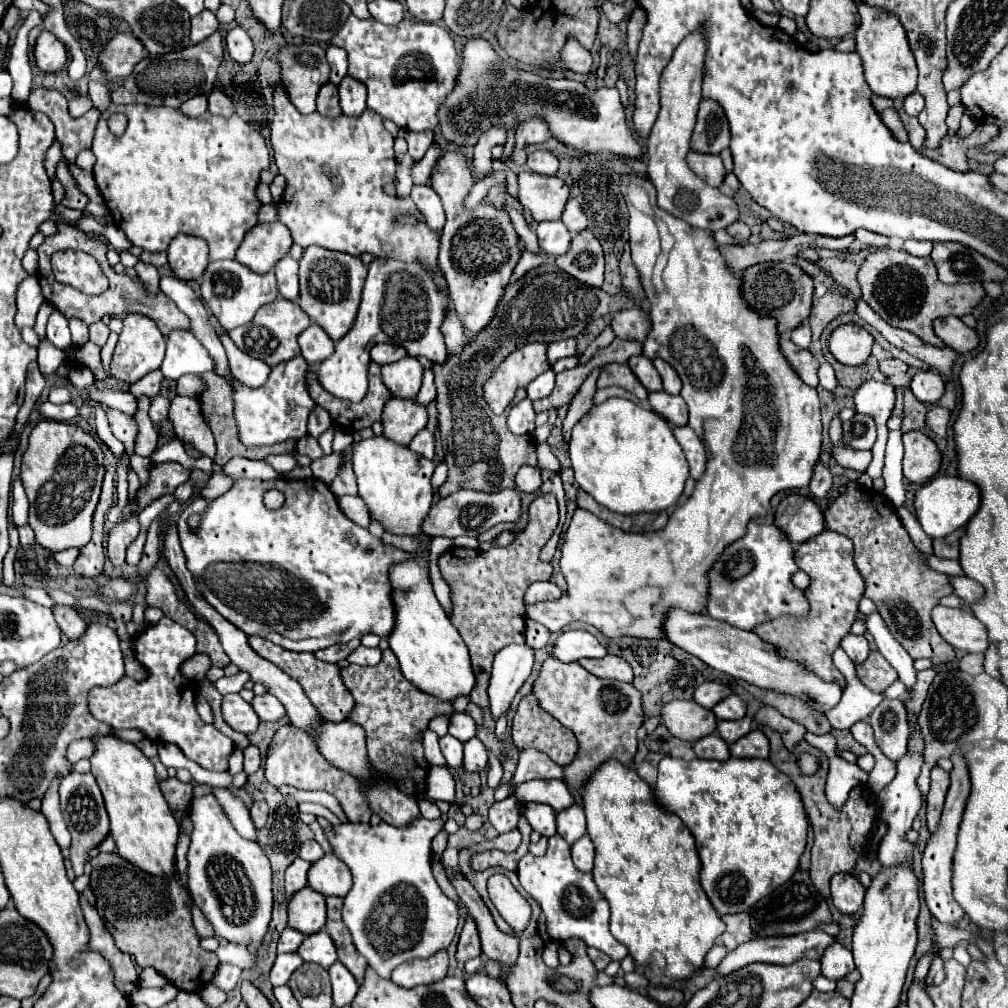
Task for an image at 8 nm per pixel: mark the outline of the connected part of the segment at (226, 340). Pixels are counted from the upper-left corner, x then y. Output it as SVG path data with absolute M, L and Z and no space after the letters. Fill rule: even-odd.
M222 334L220 336L224 348L226 348L226 354L228 354L228 362L230 362L230 370L234 374L234 378L242 384L246 384L248 388L258 388L262 384L266 384L268 380L268 374L270 374L270 366L264 364L262 360L258 358L252 358L248 354L244 354L242 350L238 350L230 336L228 334Z

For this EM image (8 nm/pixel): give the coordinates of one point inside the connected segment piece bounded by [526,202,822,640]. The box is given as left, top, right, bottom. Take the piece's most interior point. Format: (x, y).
(765, 440)

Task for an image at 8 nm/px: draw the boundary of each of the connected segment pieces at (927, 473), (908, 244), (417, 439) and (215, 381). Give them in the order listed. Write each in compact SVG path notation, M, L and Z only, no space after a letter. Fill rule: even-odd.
M920 430L904 434L904 478L910 484L926 484L940 468L942 454L932 438Z
M906 240L902 246L904 252L912 256L930 256L932 252L932 242L918 242L918 240Z
M420 430L414 438L412 438L412 442L410 442L410 448L414 450L414 452L418 452L418 454L422 454L422 456L426 456L426 458L434 458L434 434L430 432L430 430Z
M202 374L202 378L206 380L206 392L200 396L200 404L202 404L202 412L206 414L208 422L210 422L210 428L212 428L212 434L216 438L216 458L214 458L214 464L220 468L224 466L230 458L234 456L242 456L242 458L250 458L250 460L264 460L266 456L270 454L294 454L296 452L296 440L286 440L286 444L274 444L274 446L262 446L262 448L250 448L250 446L244 446L238 438L238 426L236 426L236 420L234 420L234 386L218 376L218 374Z

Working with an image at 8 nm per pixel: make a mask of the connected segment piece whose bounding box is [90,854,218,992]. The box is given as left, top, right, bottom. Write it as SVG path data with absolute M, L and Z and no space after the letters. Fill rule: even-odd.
M98 854L90 858L90 864L90 888L96 896L96 908L108 924L116 946L134 958L142 958L138 960L142 968L156 968L178 990L198 992L206 988L218 968L218 958L200 946L190 914L192 898L180 886L178 876L154 878L118 854Z

